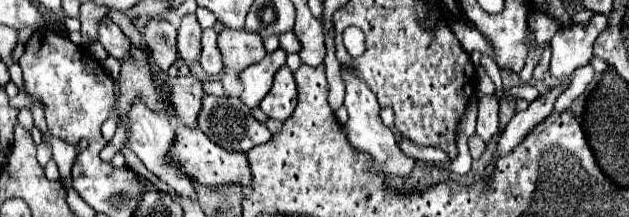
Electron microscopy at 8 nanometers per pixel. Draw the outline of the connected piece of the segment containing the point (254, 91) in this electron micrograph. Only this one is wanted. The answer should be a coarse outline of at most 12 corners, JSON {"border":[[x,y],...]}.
{"border":[[277,48],[239,74],[241,102],[257,108],[285,64],[287,52]]}

